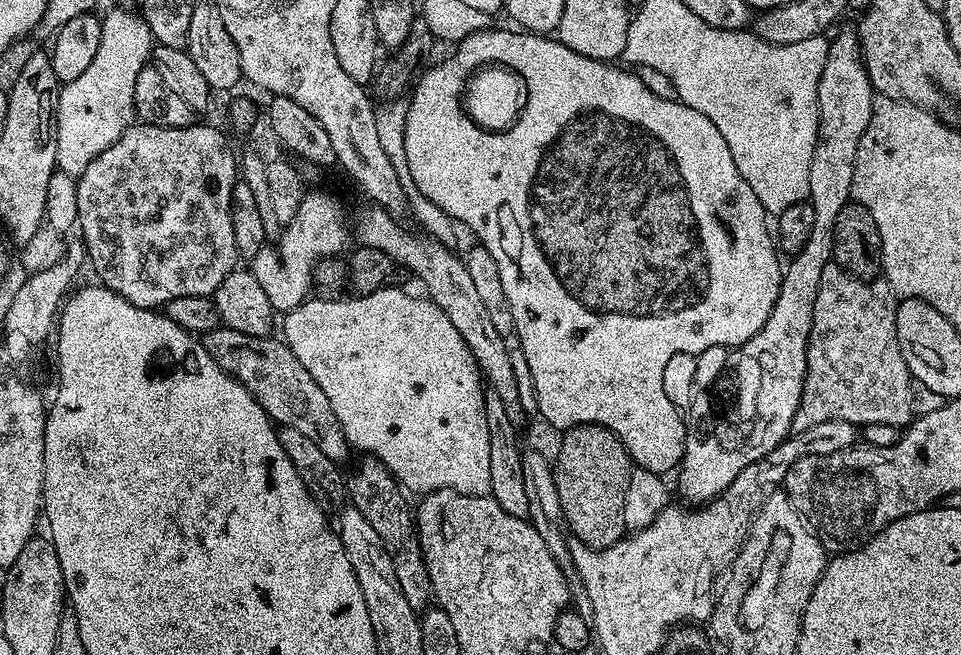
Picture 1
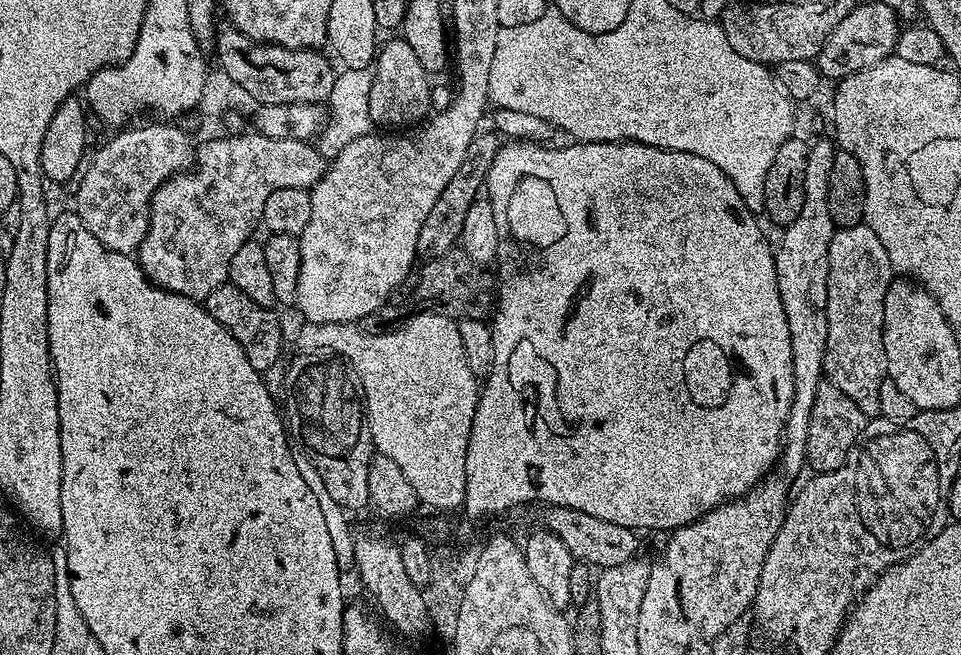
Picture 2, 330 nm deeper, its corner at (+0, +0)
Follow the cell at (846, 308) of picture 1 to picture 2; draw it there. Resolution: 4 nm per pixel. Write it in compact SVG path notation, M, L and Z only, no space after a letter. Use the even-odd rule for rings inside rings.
M868 224L849 228L836 228L830 242L828 255L830 270L826 282L826 354L824 355L824 376L826 380L842 390L868 418L880 416L878 390L886 378L886 354L884 353L884 299L890 282L894 279L894 269L886 246L878 242L878 234L870 230Z

